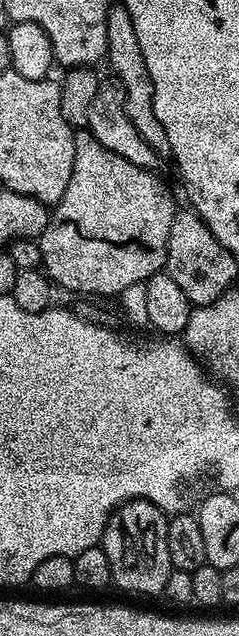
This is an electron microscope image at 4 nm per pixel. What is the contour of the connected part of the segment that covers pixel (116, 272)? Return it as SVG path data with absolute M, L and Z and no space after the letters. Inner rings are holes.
M79 131L75 134L75 154L73 155L73 175L69 179L69 187L65 187L65 195L59 200L58 205L54 206L53 212L48 216L47 226L41 236L37 238L39 250L41 251L41 266L44 273L51 278L56 286L68 289L71 293L88 293L91 297L111 297L121 295L129 287L142 285L152 275L160 272L167 263L167 240L169 239L169 227L173 227L173 219L177 212L175 201L171 198L171 193L167 190L165 182L159 178L158 172L150 169L142 169L129 159L121 159L121 155L113 155L109 147L105 147L97 140L90 131Z

